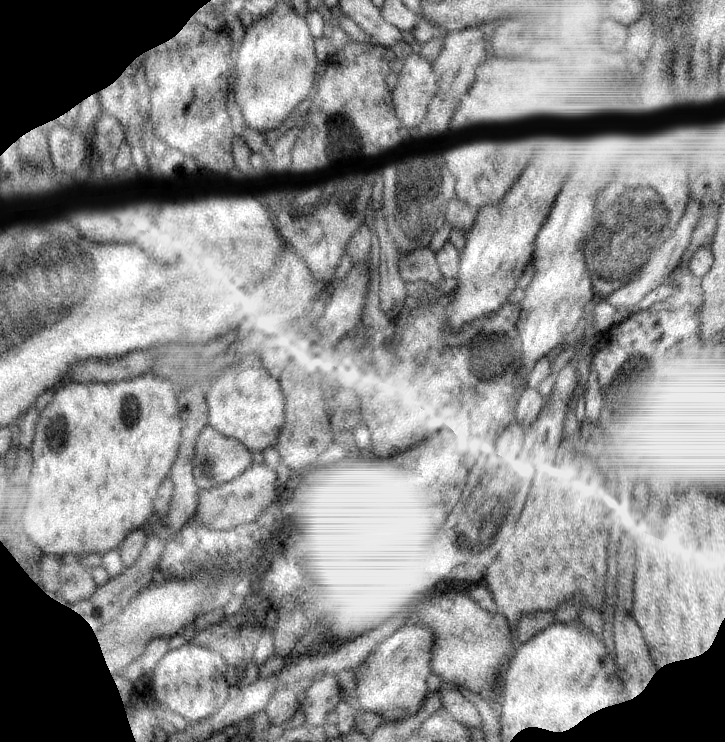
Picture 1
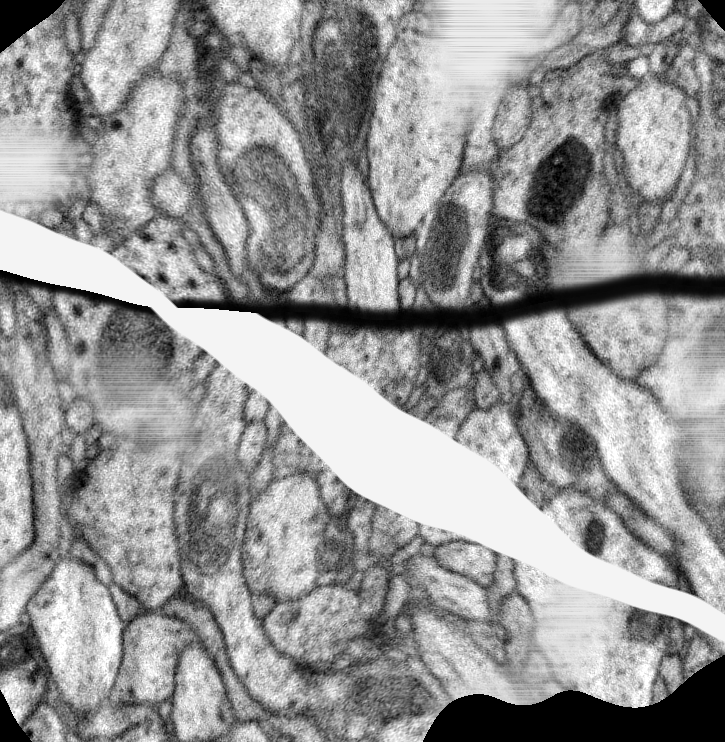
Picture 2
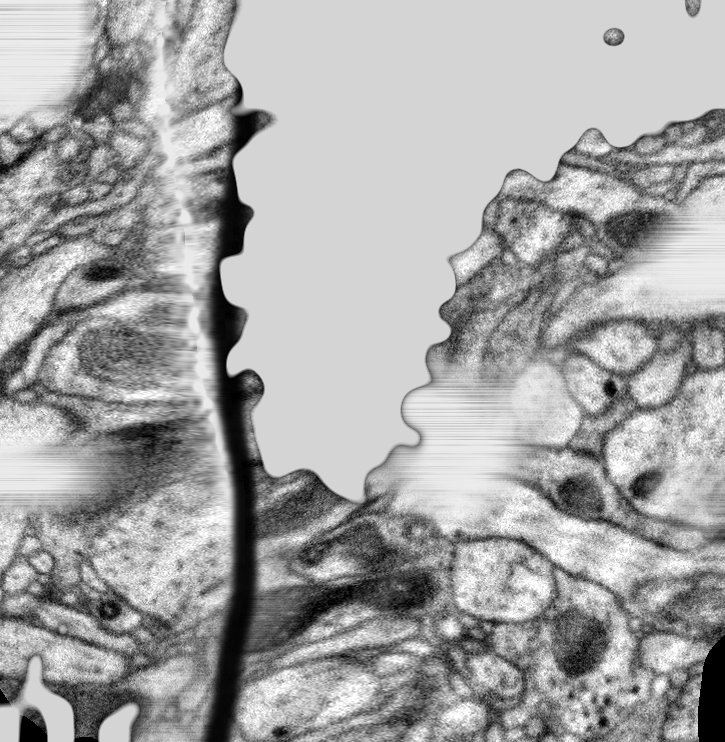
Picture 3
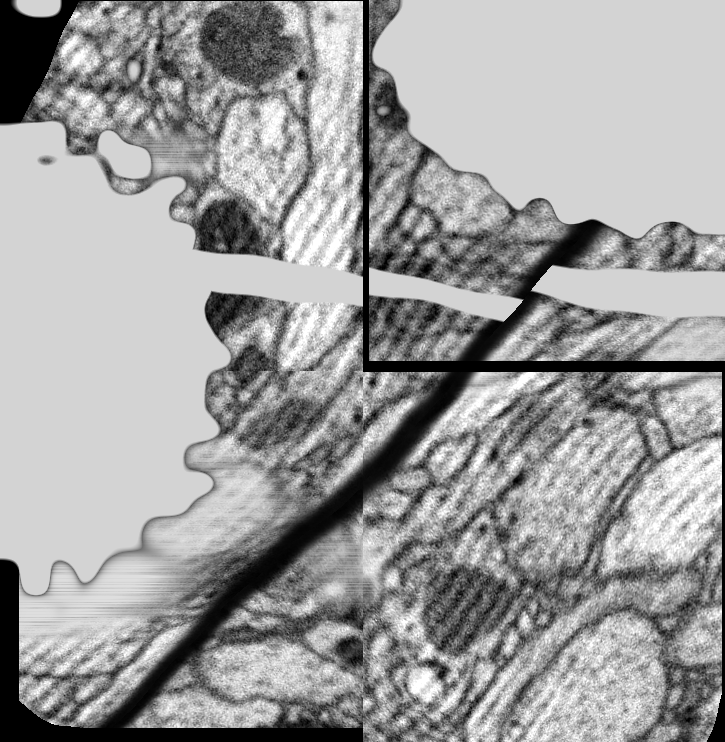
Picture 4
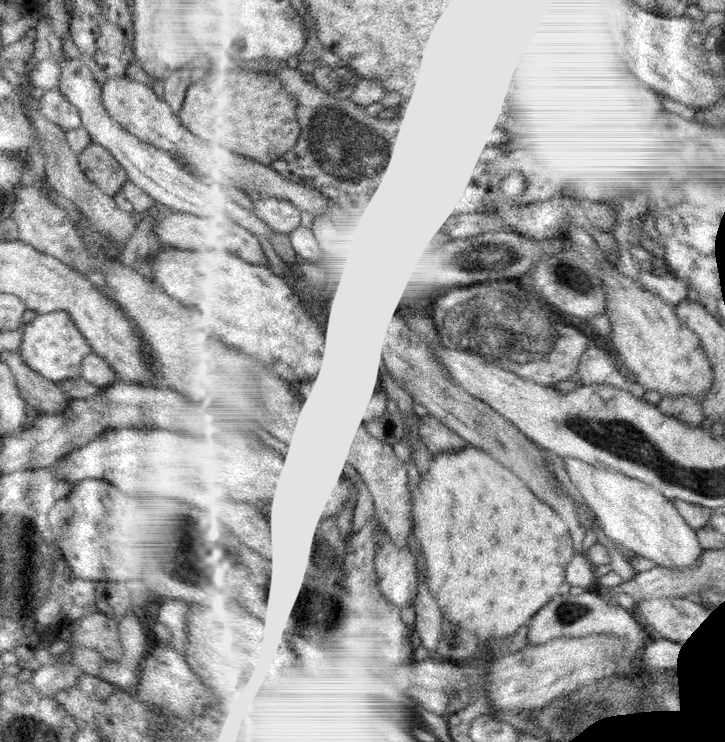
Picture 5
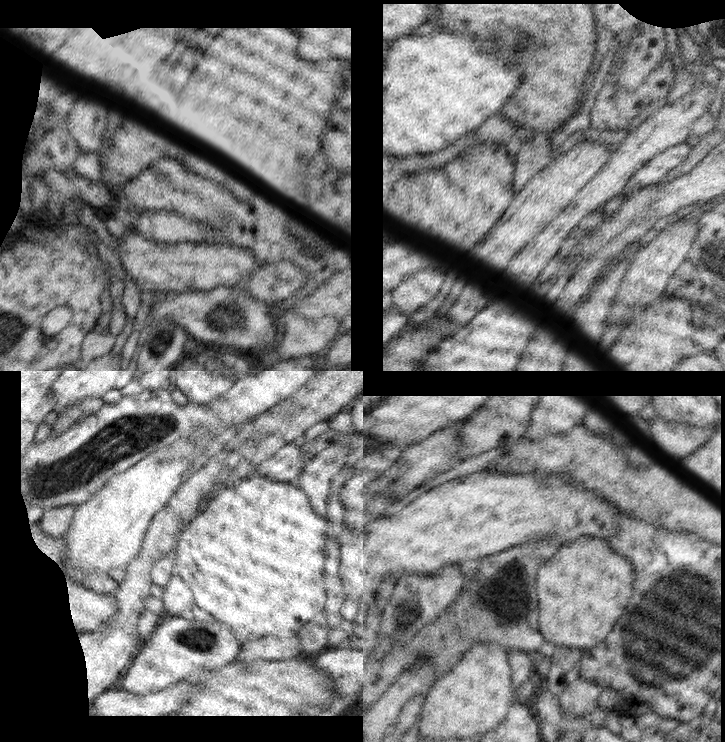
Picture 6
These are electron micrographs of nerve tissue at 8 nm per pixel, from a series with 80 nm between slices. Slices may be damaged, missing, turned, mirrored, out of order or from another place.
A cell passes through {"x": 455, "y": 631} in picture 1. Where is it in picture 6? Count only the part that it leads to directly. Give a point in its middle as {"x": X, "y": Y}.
{"x": 552, "y": 32}

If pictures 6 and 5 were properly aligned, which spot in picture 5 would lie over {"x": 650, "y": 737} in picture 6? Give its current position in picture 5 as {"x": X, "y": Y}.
{"x": 16, "y": 663}

